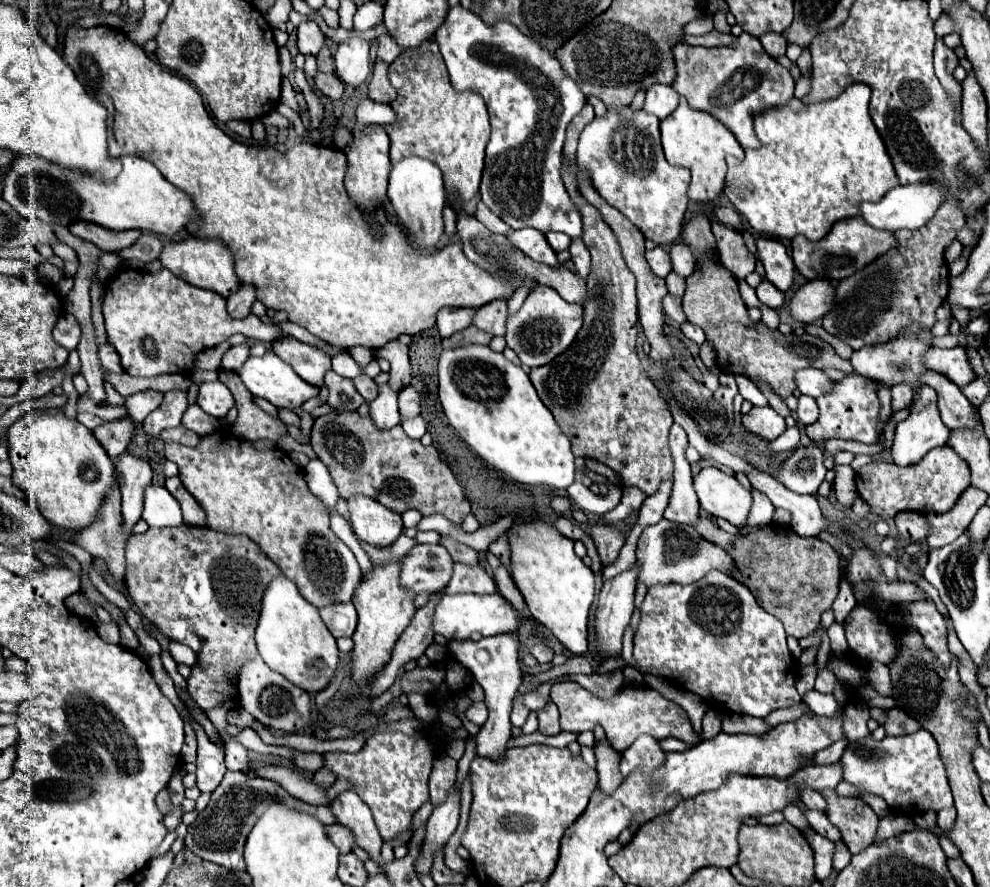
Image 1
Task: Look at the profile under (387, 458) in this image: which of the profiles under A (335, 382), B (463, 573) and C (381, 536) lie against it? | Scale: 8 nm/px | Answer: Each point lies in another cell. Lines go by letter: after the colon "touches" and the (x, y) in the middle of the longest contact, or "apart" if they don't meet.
A: touches (345, 411)
B: apart
C: touches (375, 500)

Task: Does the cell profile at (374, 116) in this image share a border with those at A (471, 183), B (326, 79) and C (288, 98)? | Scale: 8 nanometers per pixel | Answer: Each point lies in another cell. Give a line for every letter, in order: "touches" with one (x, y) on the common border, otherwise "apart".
A: touches (394, 113)
B: apart
C: apart

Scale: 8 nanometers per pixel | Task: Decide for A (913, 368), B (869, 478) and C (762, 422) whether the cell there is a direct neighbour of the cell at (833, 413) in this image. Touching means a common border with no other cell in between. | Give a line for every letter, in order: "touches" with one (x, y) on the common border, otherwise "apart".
A: touches (866, 376)
B: apart
C: apart

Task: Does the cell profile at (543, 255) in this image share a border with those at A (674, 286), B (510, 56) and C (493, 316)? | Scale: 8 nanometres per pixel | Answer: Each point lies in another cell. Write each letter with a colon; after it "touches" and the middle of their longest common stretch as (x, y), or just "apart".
A: apart
B: touches (530, 227)
C: apart

